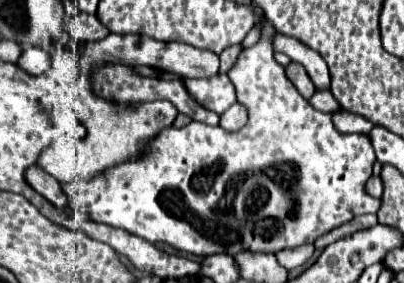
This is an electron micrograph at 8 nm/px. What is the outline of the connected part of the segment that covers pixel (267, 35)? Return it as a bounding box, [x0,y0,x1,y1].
[61,19,381,257]

